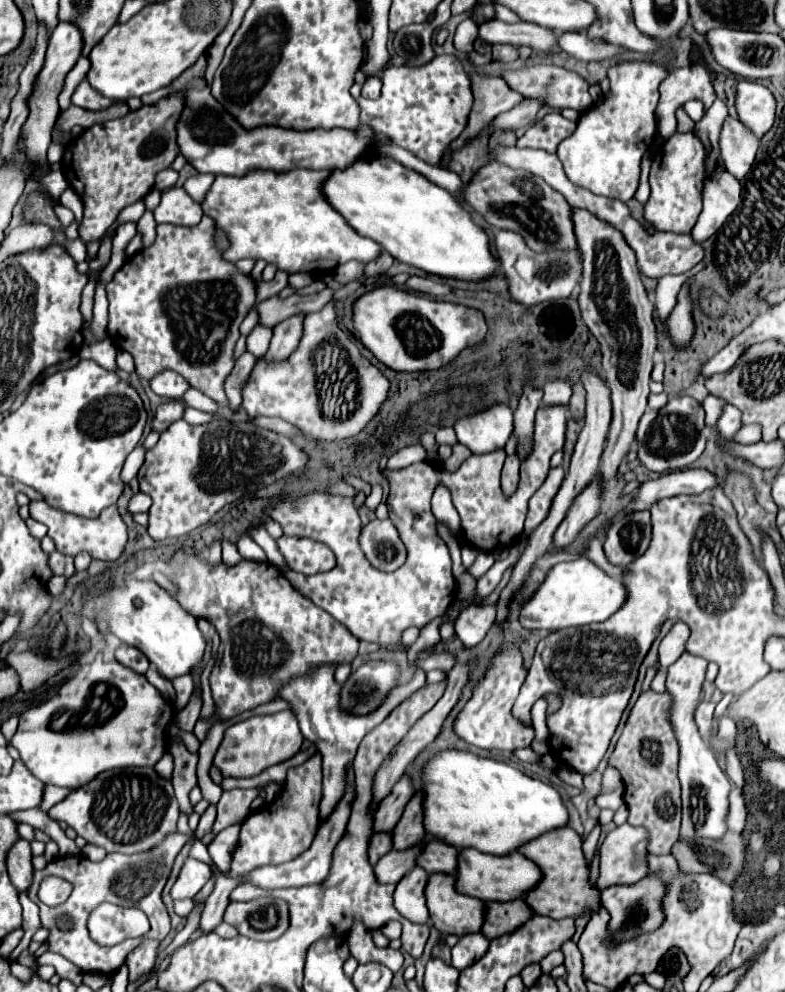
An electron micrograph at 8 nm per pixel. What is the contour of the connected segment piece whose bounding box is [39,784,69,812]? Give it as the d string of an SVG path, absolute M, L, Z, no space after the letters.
M45 784L43 786L43 798L41 798L41 804L39 808L43 812L49 812L49 808L53 808L61 798L65 798L69 794L67 788L57 788L57 786L51 786L51 784Z

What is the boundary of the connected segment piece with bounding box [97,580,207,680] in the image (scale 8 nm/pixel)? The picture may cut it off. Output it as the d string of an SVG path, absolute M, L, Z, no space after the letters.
M129 580L125 588L111 592L99 602L97 620L105 620L111 634L115 634L121 642L139 648L169 680L191 674L203 660L207 642L197 626L197 618L181 608L181 604L155 582Z

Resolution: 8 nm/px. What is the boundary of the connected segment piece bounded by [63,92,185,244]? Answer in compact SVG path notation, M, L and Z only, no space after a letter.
M175 92L151 106L141 106L123 118L83 130L65 146L63 174L69 186L81 196L85 212L79 226L79 238L87 242L101 240L119 212L143 198L155 184L155 174L169 168L179 154L177 124L185 108L185 92Z

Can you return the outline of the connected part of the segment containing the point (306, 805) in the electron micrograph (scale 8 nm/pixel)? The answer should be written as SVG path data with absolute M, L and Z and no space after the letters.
M315 752L307 762L303 762L297 768L289 768L287 780L283 784L283 792L279 794L277 800L271 804L263 806L261 810L249 814L239 832L239 842L237 848L231 856L231 870L223 872L227 878L237 878L241 880L247 876L251 870L267 864L281 864L289 862L301 852L305 852L317 834L319 828L319 800L323 792L322 757L319 752Z

